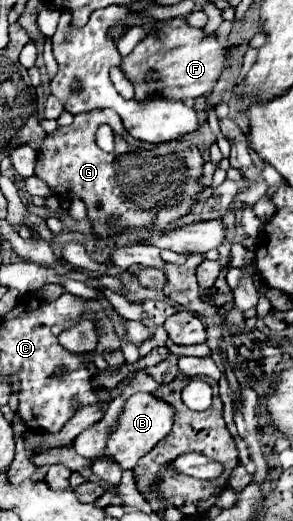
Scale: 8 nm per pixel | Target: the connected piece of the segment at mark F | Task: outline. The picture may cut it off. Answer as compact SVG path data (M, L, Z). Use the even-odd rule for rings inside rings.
M184 17L180 19L170 19L166 23L156 23L154 27L154 33L144 37L136 47L134 51L122 59L122 69L124 69L124 75L134 83L136 87L136 97L138 99L144 99L148 93L160 93L164 97L170 97L170 99L196 99L196 97L202 97L206 95L208 91L212 91L218 83L218 79L222 77L224 73L224 65L228 61L228 55L230 55L230 47L222 47L218 37L216 35L206 35L204 29L196 29L196 27L190 27L186 23ZM148 69L154 69L154 81L150 85L146 85L144 81L144 75Z

